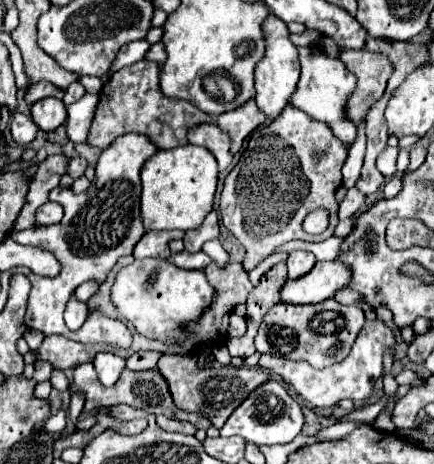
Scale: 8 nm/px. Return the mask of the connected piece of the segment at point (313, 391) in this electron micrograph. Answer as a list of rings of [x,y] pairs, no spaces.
[[[366,321],[358,339],[354,341],[350,355],[342,363],[334,363],[318,371],[302,361],[286,361],[286,359],[276,359],[272,355],[262,355],[260,367],[268,371],[276,371],[282,377],[282,381],[288,383],[310,407],[324,409],[336,405],[342,399],[352,399],[354,403],[360,405],[372,397],[374,385],[382,377],[382,353],[386,347],[394,349],[392,331],[382,321]]]

